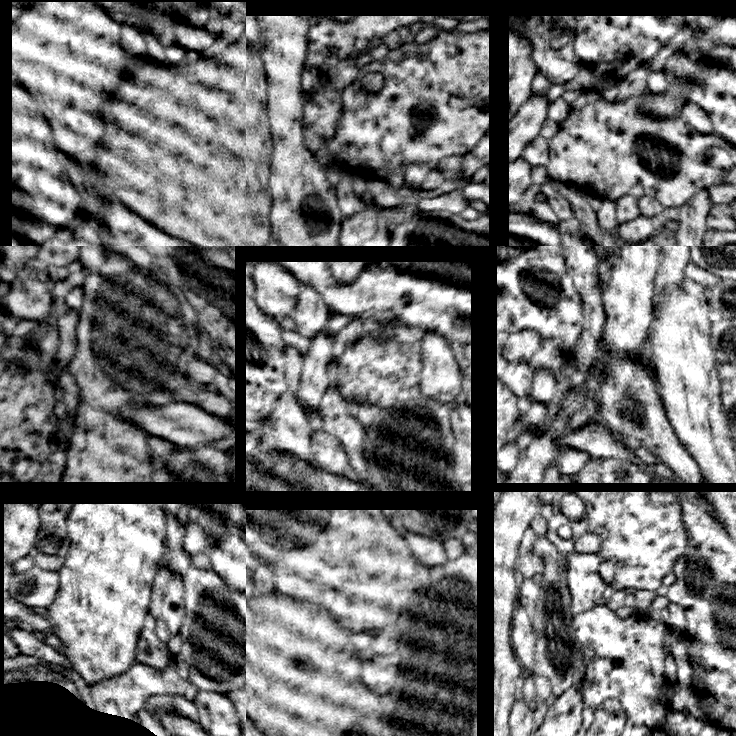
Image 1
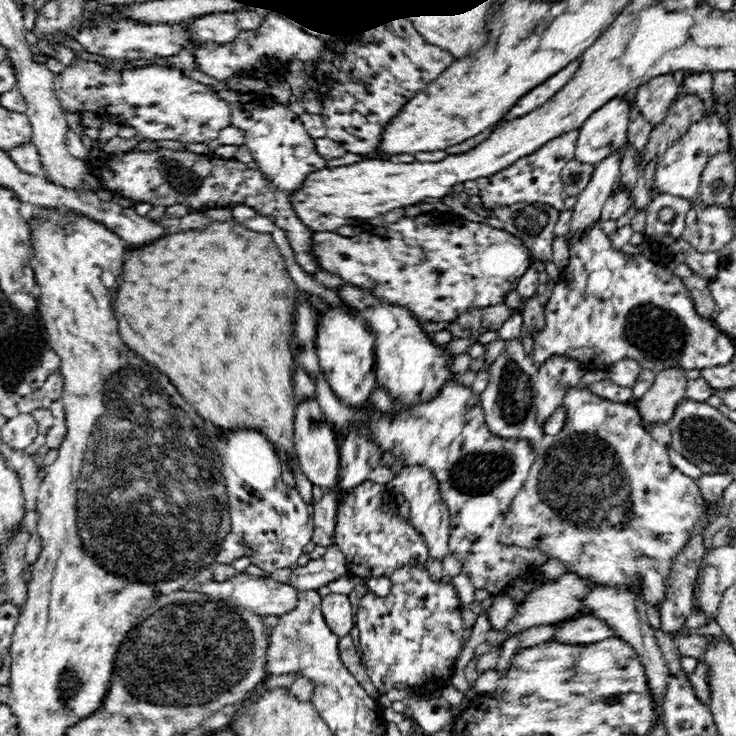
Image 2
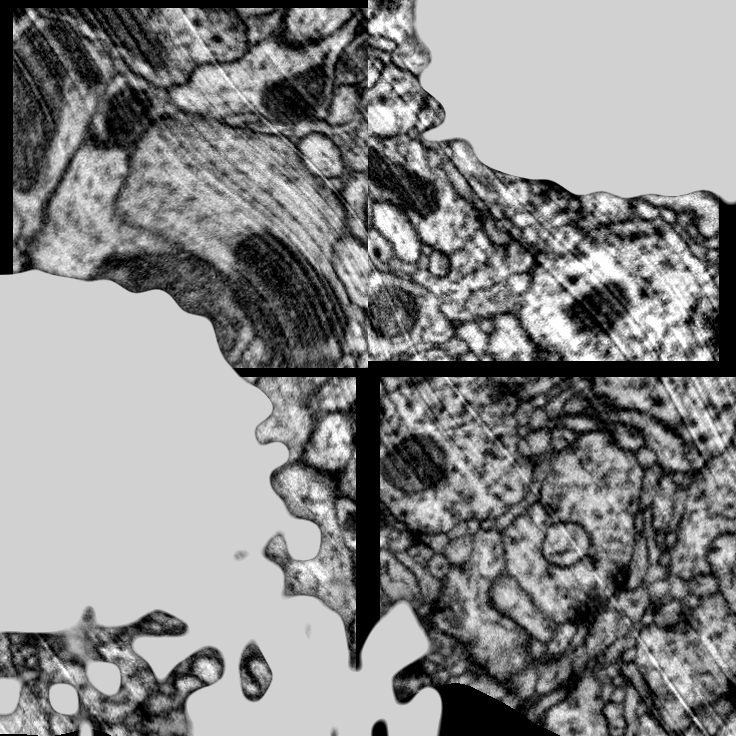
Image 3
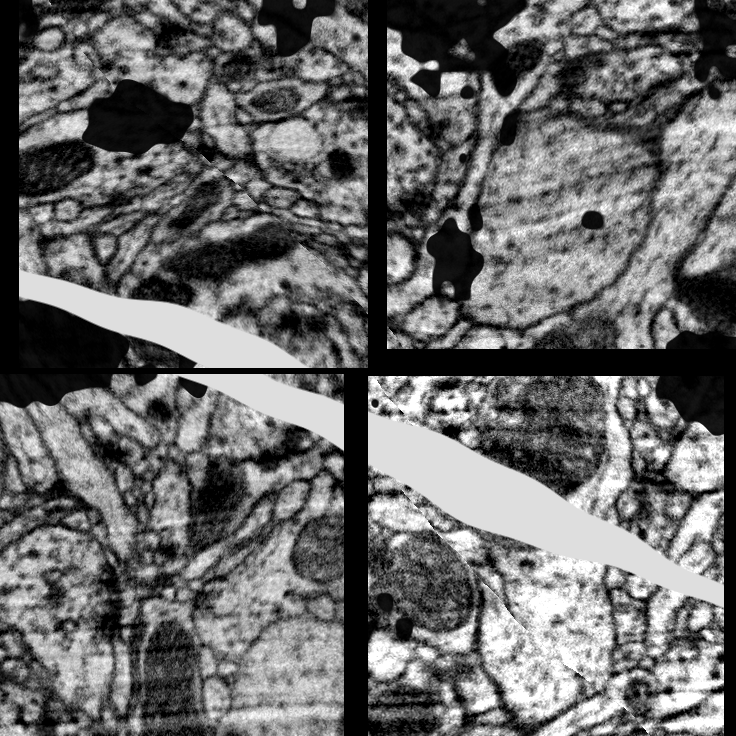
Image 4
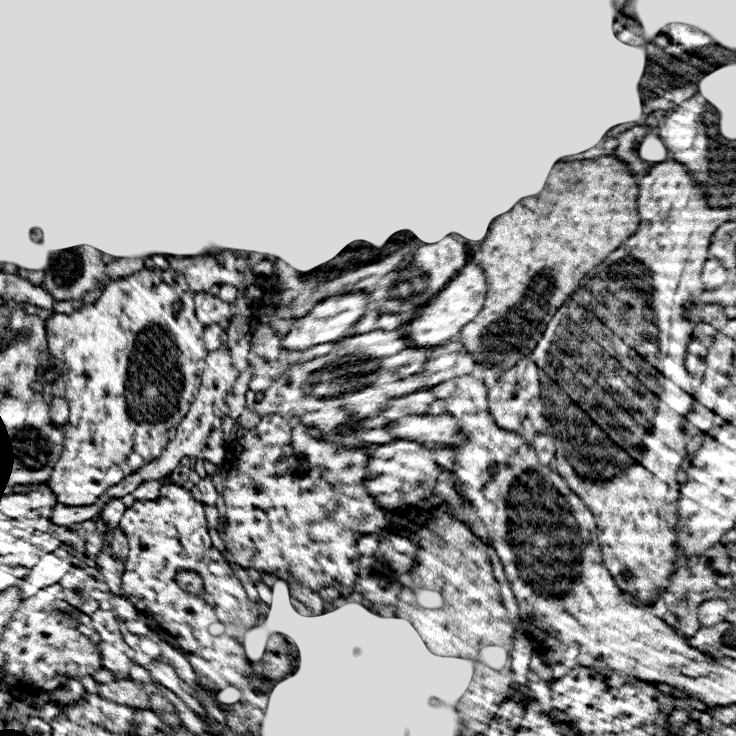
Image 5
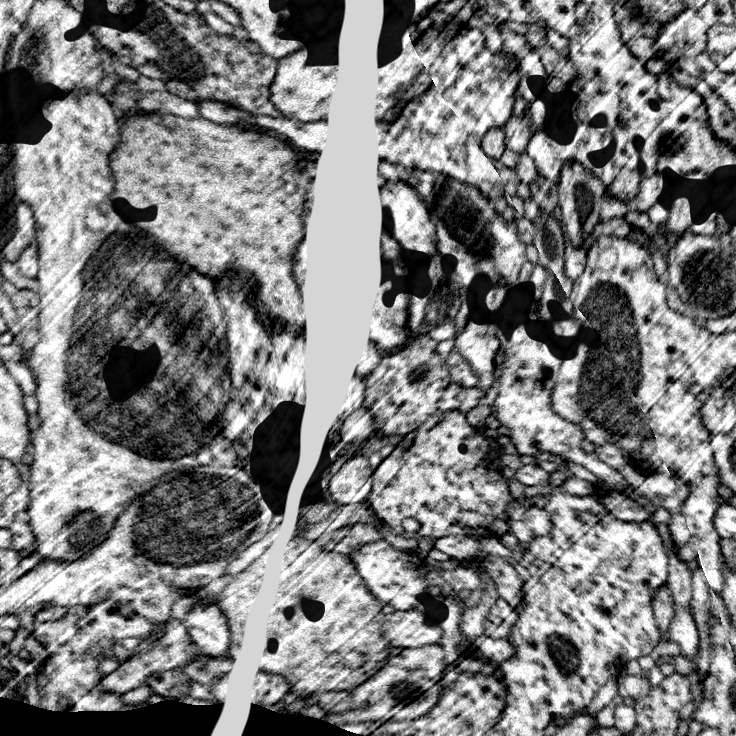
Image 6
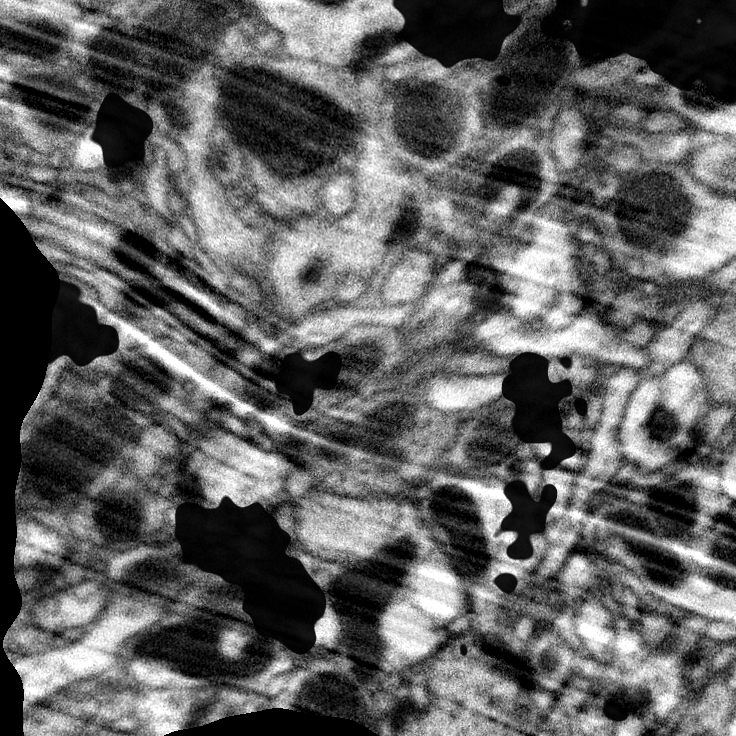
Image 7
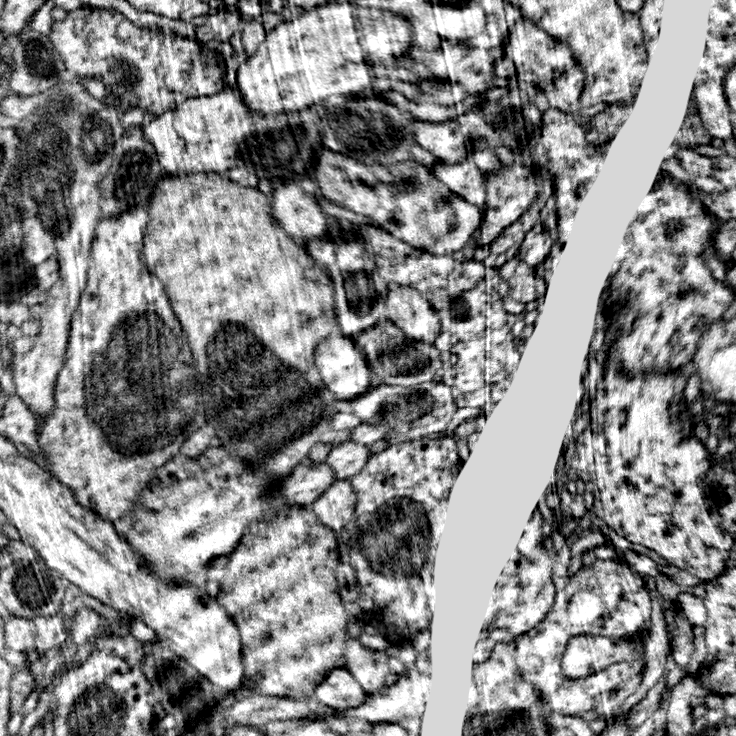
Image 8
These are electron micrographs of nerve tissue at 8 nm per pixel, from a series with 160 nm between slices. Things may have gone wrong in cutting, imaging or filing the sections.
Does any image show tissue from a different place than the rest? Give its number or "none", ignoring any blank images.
7

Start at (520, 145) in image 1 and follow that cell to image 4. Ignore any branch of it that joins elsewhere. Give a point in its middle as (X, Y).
(217, 111)

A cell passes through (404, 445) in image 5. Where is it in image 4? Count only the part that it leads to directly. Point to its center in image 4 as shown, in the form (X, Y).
(291, 499)

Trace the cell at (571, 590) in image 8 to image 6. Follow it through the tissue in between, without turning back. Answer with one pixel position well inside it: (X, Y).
(592, 601)

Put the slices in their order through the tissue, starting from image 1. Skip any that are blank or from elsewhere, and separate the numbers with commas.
1, 4, 2, 6, 5, 3, 8

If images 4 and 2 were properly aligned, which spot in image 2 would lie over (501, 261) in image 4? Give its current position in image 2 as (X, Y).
(249, 328)

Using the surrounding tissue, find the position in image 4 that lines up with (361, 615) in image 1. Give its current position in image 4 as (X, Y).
(233, 647)

